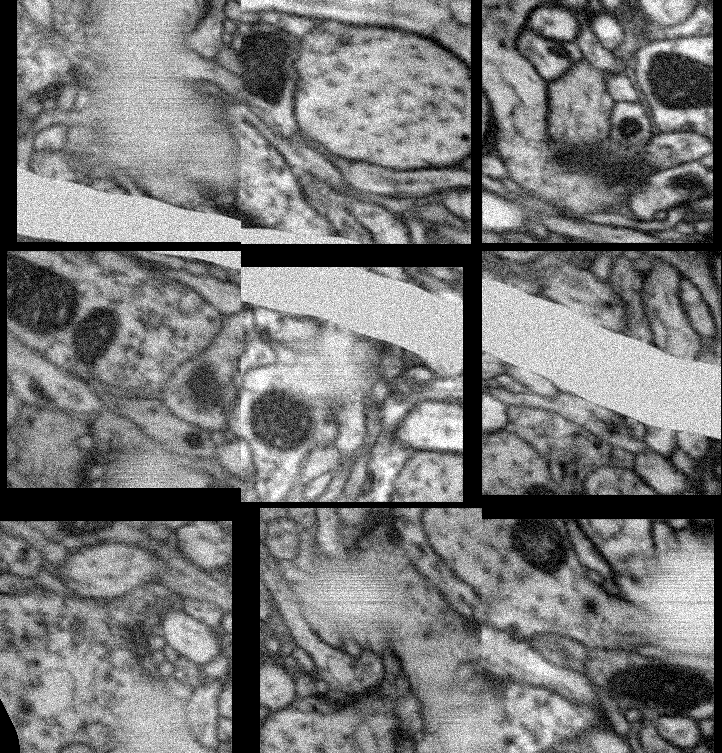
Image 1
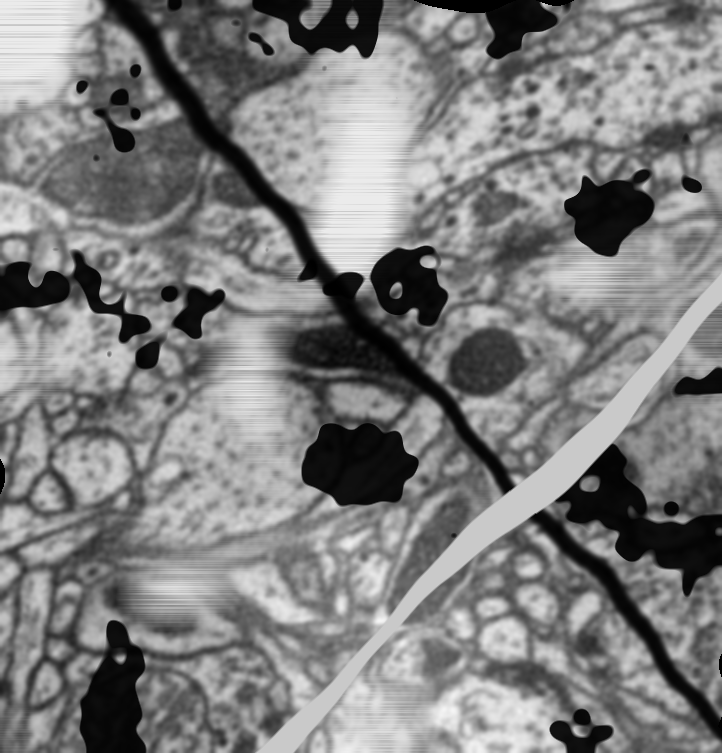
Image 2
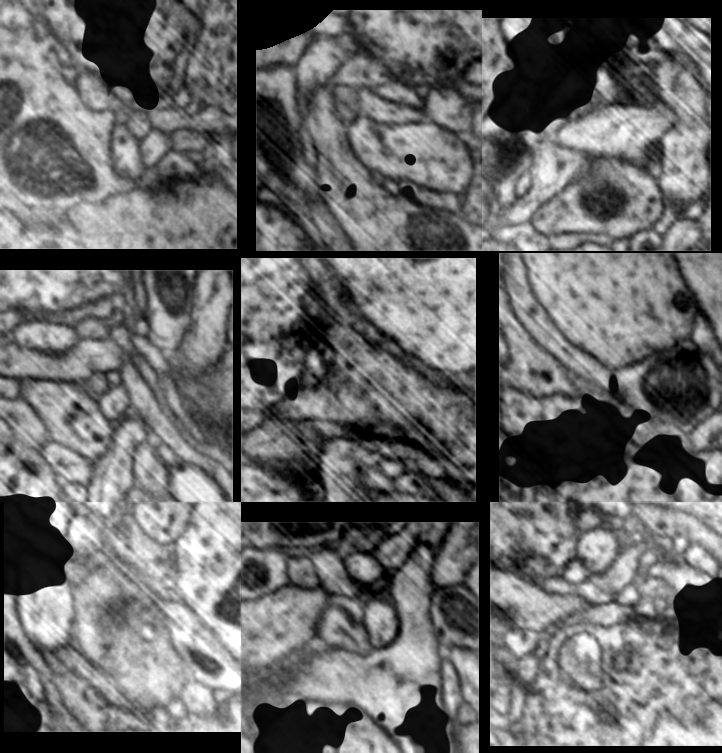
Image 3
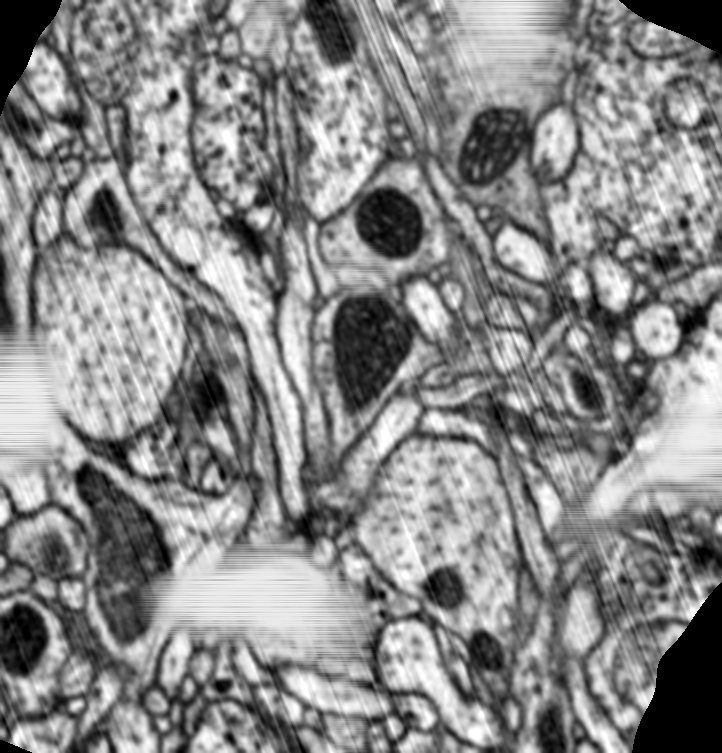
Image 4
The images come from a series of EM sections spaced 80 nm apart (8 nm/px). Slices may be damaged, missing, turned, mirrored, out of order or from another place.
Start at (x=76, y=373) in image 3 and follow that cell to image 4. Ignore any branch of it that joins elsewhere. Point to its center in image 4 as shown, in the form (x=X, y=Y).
(x=337, y=695)

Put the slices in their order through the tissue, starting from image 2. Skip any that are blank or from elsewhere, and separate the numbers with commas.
2, 4, 1, 3

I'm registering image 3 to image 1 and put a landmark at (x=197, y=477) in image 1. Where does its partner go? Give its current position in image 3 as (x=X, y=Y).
(x=85, y=534)

